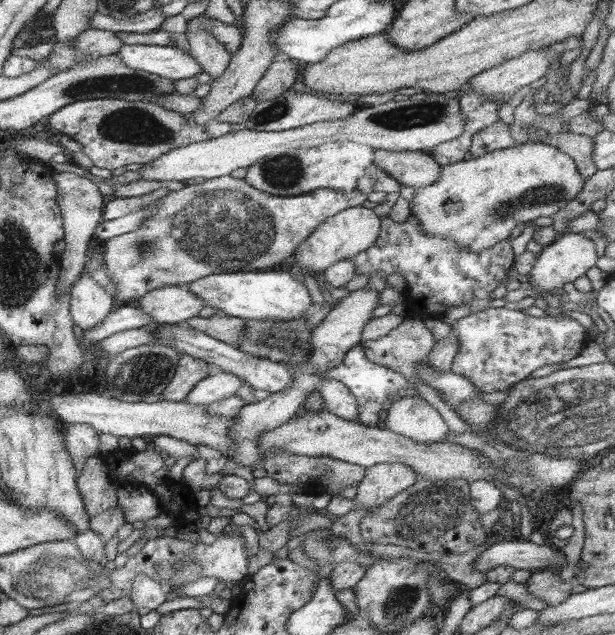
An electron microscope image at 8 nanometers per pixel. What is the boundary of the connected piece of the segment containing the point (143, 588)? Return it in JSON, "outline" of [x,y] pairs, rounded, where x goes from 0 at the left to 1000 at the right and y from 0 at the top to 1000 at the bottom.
{"outline":[[[224,902],[210,942],[218,953],[216,964],[226,965],[229,959],[249,962],[273,945],[272,924],[242,912],[234,902]]]}

